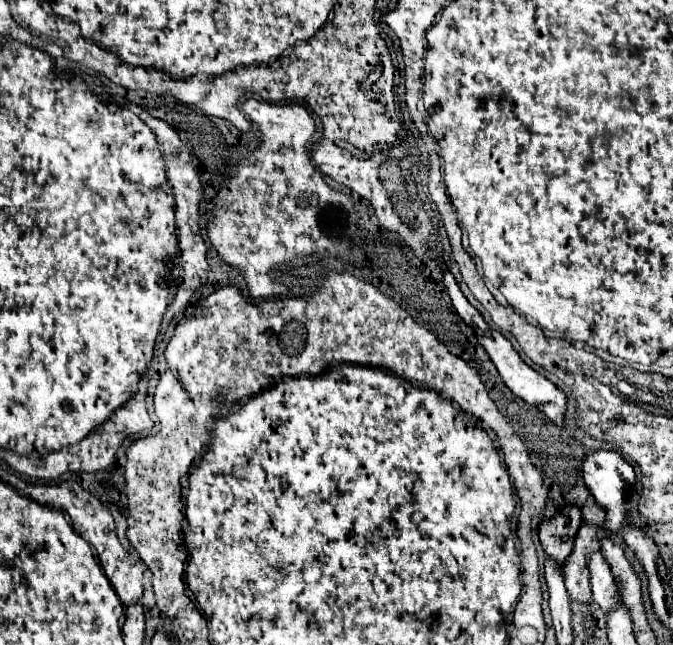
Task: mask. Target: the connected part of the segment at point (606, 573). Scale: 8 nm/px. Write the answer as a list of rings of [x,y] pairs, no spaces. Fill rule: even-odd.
[[[600,551],[590,553],[588,561],[590,569],[590,585],[592,585],[592,597],[594,601],[602,607],[604,613],[610,613],[616,605],[616,583],[610,571],[610,565],[606,565],[606,559],[602,557]]]

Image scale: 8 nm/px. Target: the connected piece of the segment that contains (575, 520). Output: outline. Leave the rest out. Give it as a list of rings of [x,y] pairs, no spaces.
[[[564,505],[558,509],[558,513],[550,519],[544,519],[540,523],[538,535],[544,551],[558,563],[564,563],[564,559],[574,549],[574,537],[582,525],[582,511],[576,509],[576,505]]]

